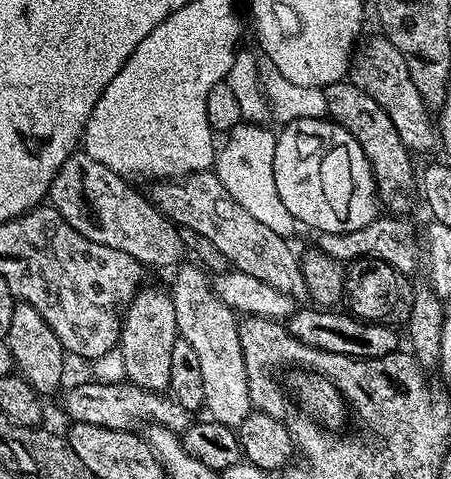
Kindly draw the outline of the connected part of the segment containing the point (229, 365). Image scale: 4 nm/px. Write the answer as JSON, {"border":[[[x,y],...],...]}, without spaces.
{"border":[[[196,263],[184,265],[182,264],[176,270],[178,273],[174,275],[173,287],[171,286],[171,294],[175,305],[175,323],[180,340],[191,343],[191,347],[195,347],[196,353],[199,354],[199,363],[203,374],[204,408],[209,409],[208,416],[224,425],[240,427],[243,419],[247,419],[247,415],[253,409],[253,404],[247,387],[247,367],[243,363],[238,314],[231,307],[227,307],[227,303],[223,303],[223,299],[219,299],[219,295],[215,295],[213,282],[206,270]]]}

